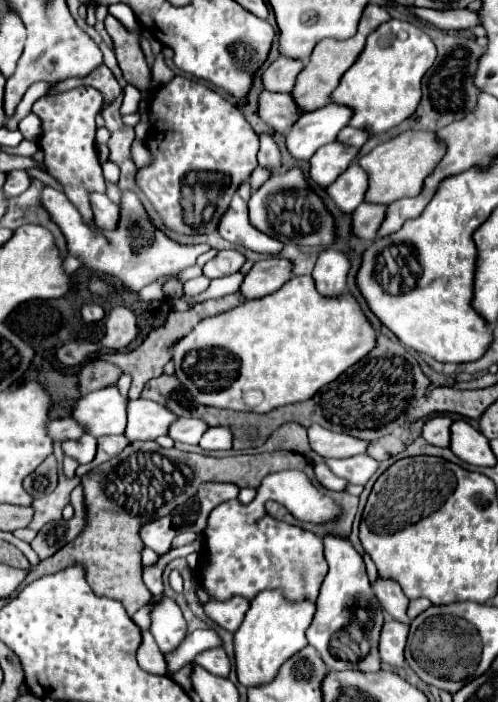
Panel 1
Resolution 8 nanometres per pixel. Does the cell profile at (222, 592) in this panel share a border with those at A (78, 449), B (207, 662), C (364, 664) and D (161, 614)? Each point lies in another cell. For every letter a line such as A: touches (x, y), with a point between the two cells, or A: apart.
A: apart
B: apart
C: touches (328, 568)
D: apart

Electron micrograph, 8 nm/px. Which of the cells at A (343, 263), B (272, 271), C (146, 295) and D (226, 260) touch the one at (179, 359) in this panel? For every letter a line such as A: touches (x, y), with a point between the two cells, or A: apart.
A: touches (320, 292)
B: touches (271, 292)
C: apart
D: apart

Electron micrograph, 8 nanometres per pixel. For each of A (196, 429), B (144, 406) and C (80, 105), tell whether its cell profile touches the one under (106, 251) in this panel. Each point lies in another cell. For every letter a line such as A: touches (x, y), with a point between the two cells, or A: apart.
A: apart
B: apart
C: touches (76, 208)

